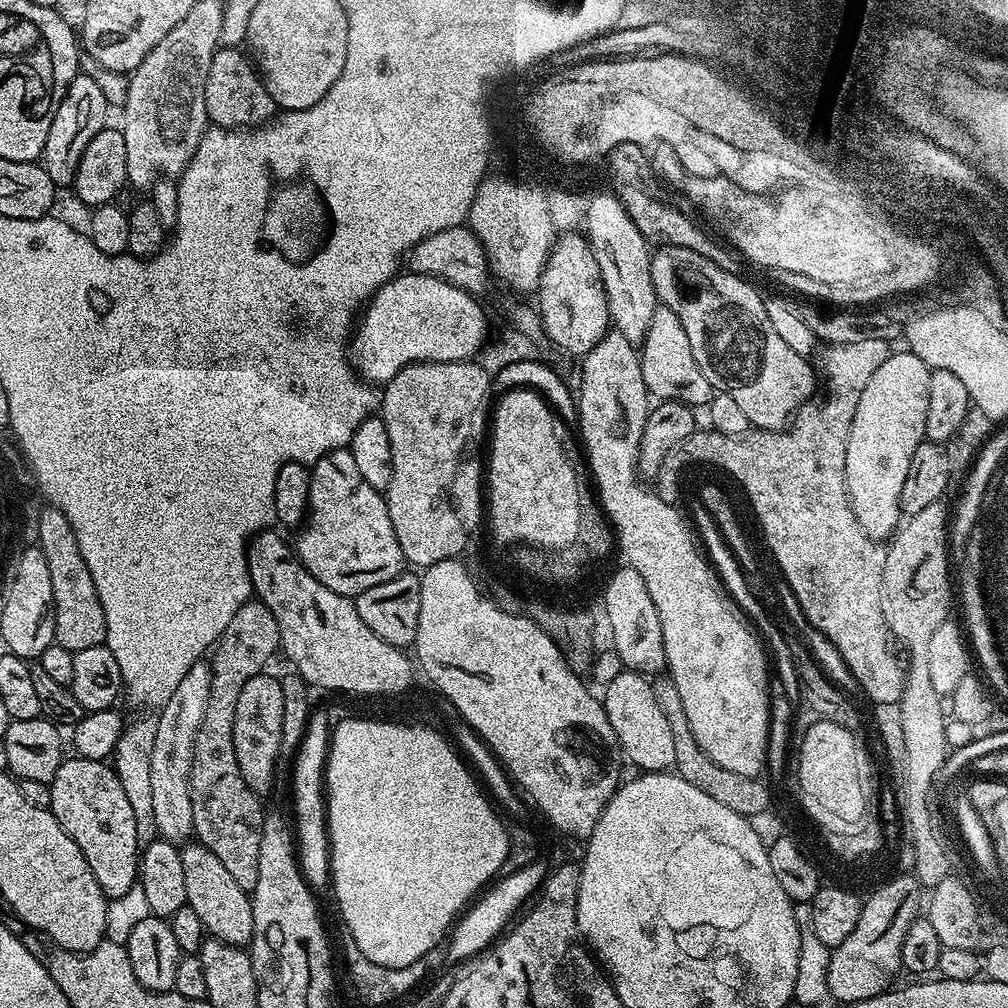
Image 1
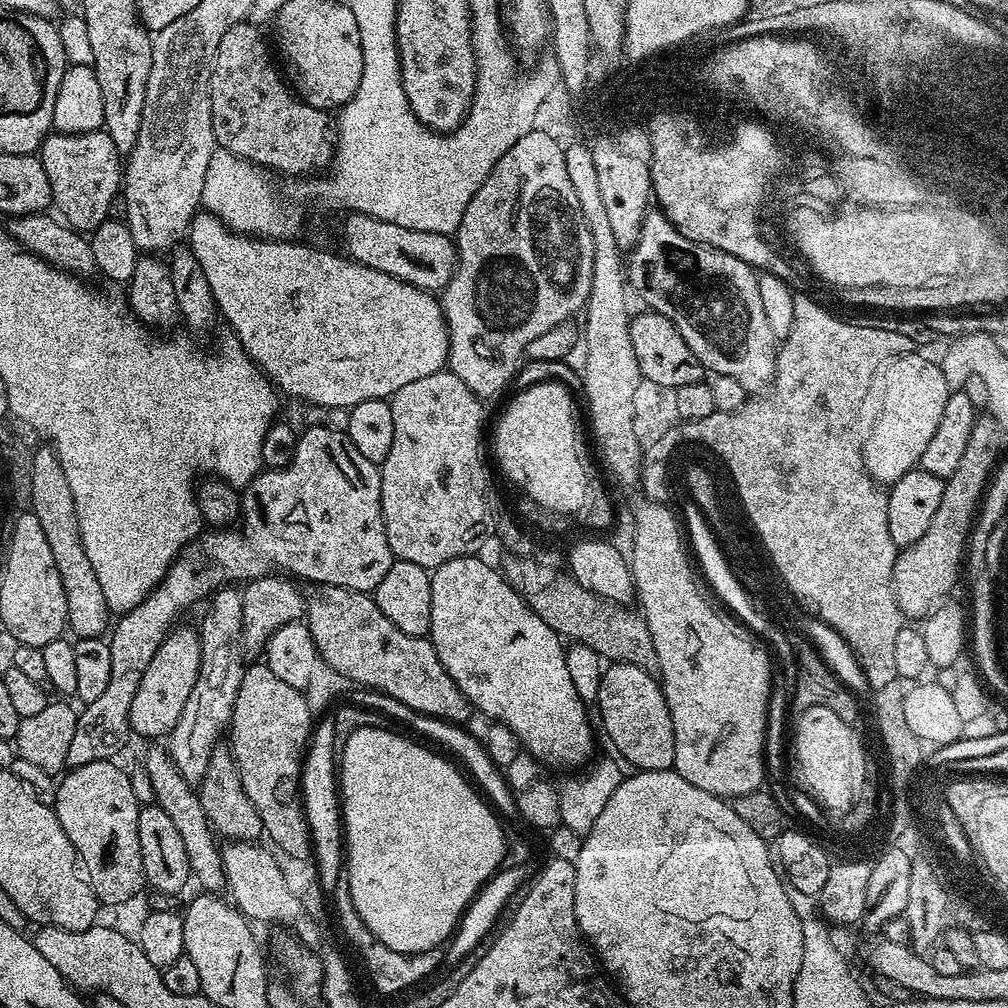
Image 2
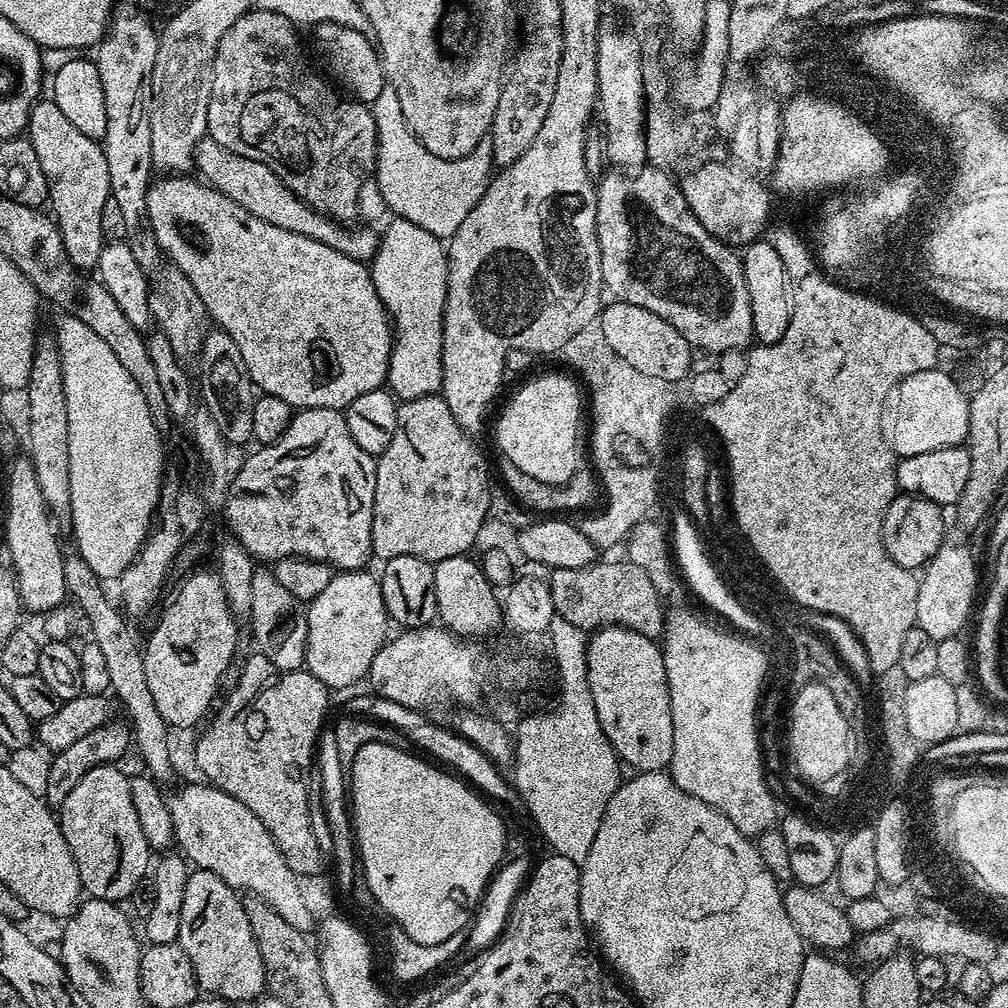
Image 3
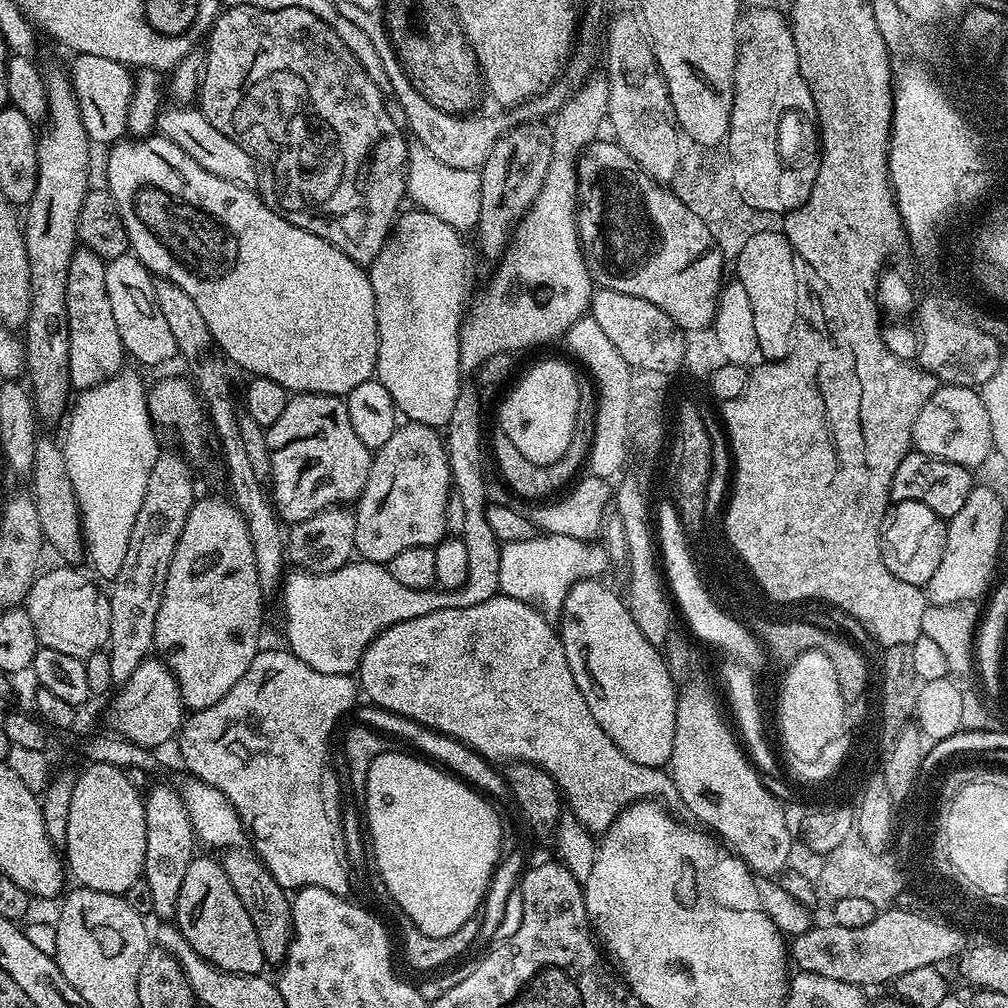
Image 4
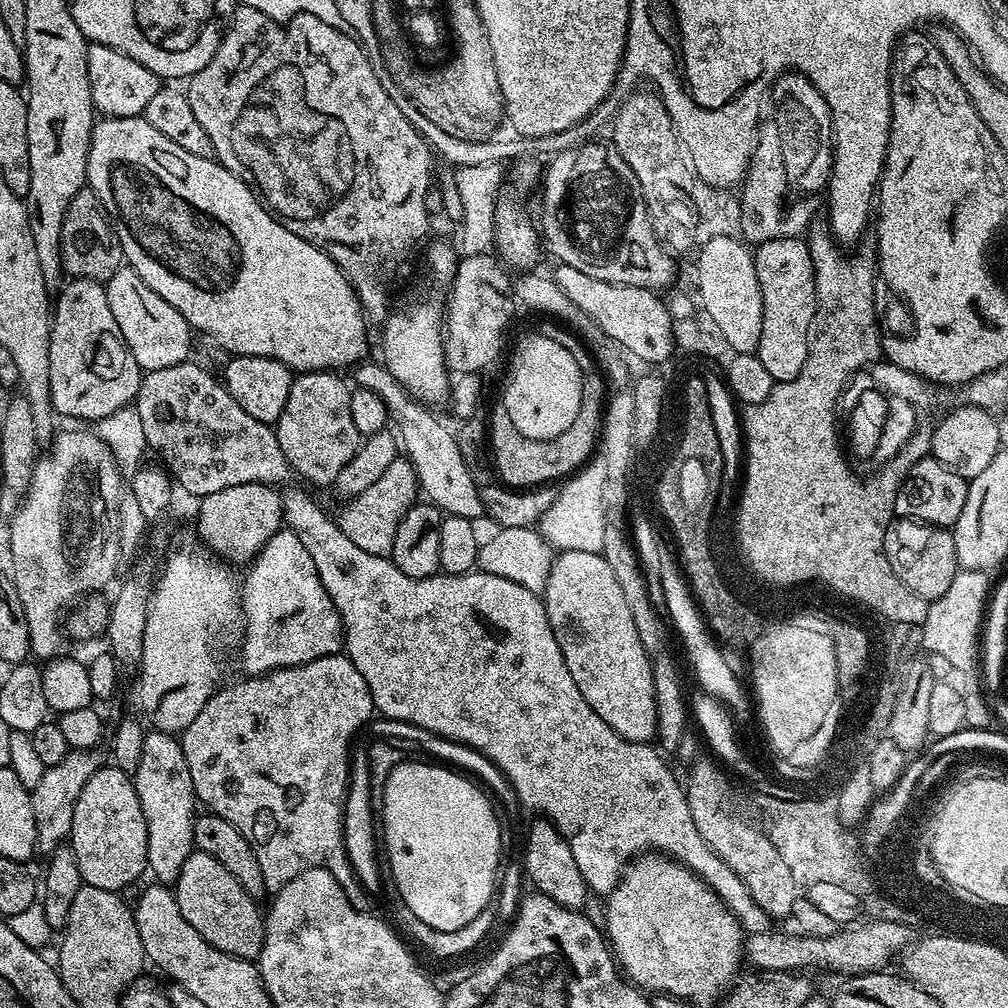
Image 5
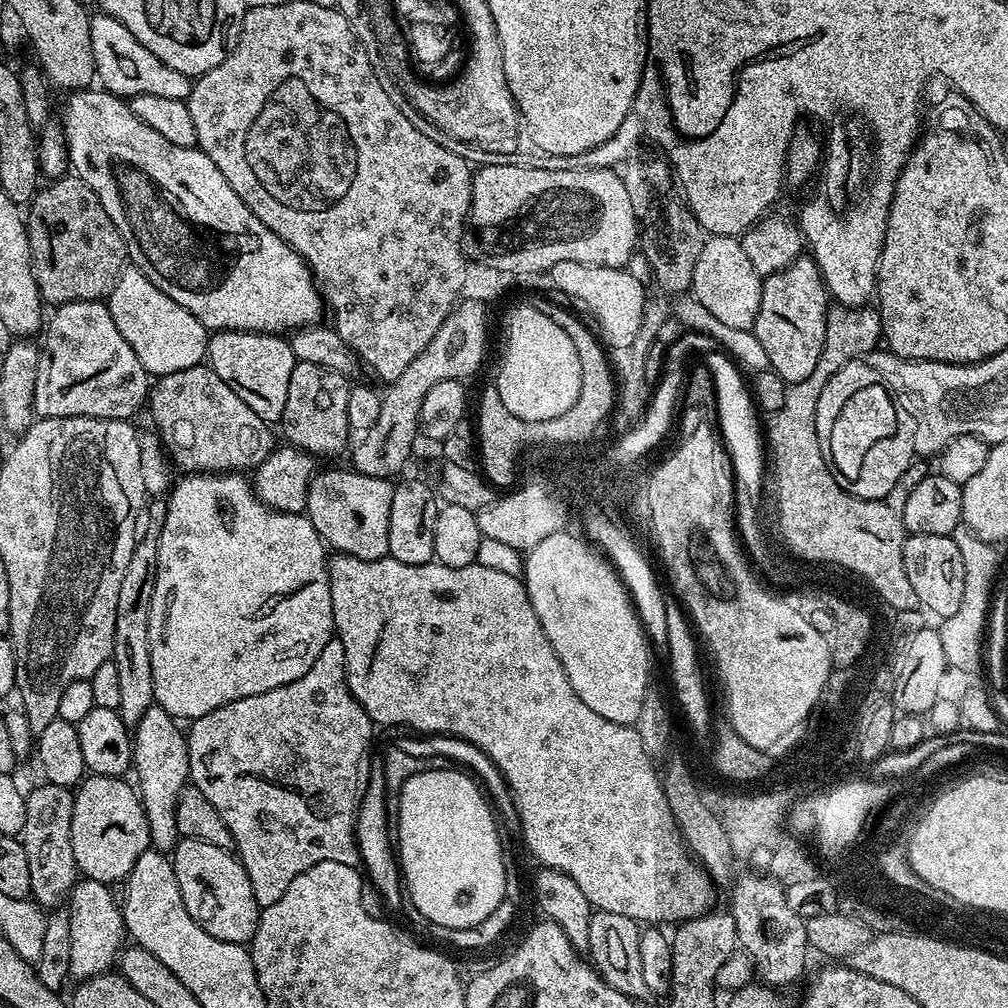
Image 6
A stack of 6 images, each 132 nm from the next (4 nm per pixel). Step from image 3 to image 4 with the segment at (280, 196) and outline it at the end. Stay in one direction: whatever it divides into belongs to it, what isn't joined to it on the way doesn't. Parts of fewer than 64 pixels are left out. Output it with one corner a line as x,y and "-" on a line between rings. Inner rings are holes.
164,106
159,109
155,125
159,135
174,142
174,146
178,146
186,154
190,154
190,158
194,158
194,162
198,162
202,170
210,170
210,174
218,178
226,178
226,182
241,184
244,188
252,188
257,183
258,165
256,161
250,154
246,154
246,150
242,150
242,146
238,146
238,142
226,138
222,130
214,130
214,126
210,126
208,119
200,113
199,107
171,107

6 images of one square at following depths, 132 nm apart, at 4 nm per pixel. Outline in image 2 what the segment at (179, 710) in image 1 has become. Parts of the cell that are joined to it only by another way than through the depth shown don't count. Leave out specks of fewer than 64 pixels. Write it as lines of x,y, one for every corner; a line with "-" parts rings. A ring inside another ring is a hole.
225,586
212,593
210,605
212,609
204,616
198,627
200,637
200,669
194,682
194,690
190,690
190,698
186,698
186,706
182,706
182,718
174,726
174,730
166,737
166,749
172,757
174,766
181,772
182,778
189,784
199,785
200,779
210,766
210,754
218,747
220,735
232,723
232,707
238,698
238,686
244,677
246,667
242,655
240,635
242,634
242,598
235,587

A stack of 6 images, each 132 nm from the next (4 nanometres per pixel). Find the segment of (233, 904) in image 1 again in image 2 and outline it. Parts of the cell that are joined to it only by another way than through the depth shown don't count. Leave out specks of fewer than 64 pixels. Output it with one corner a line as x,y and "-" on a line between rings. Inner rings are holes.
163,747
150,749
142,766
150,778
153,799
172,818
175,827
180,831
195,883
198,882
203,887
201,889
210,894
223,891
227,885
224,857
219,843
216,844
217,837
211,829
205,811
202,810
199,793
182,778
181,772
173,764
172,757

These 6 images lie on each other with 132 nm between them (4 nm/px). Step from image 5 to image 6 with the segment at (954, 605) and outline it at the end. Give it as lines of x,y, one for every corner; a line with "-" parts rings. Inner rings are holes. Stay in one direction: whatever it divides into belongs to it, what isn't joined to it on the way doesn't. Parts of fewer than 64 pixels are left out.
963,524
955,528
952,537
958,550
961,551
966,571
966,585
963,590
962,605
954,614
945,617
939,623
938,631
947,665
957,673
977,673
984,662
984,637
1000,558
995,549
997,547
991,541
978,538

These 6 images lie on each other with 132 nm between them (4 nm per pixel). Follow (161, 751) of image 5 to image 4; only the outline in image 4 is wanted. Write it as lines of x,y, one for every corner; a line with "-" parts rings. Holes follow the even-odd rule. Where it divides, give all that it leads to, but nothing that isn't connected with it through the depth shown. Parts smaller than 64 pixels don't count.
153,784
142,796
146,818
146,862
142,879
146,882
146,886
150,886
152,916
172,918
176,914
178,890
182,890
182,878
186,878
186,869
194,858
192,847
197,847
198,841
192,833
188,811
180,803
179,795
173,789
171,792
164,784
156,784
153,788
152,786

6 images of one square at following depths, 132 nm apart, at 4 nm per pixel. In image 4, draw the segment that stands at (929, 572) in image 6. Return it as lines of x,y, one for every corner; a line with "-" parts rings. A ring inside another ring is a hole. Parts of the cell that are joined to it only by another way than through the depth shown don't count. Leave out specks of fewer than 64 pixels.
898,502
889,507
884,515
884,525
880,527
880,549
886,562
886,570
894,574
894,578
902,578
902,582
926,586
930,578
934,578
934,570
938,570
938,562
942,562
942,554
946,550
946,534
948,526
945,517
934,514
930,506
922,506
922,502

